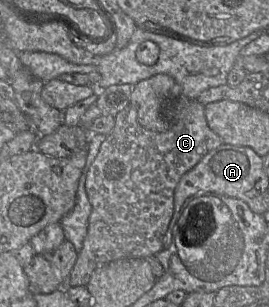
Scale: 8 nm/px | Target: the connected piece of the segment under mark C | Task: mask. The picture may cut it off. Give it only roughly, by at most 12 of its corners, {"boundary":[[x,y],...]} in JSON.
{"boundary":[[178,96],[168,129],[115,115],[86,173],[67,286],[165,249],[181,177],[223,144]]}

